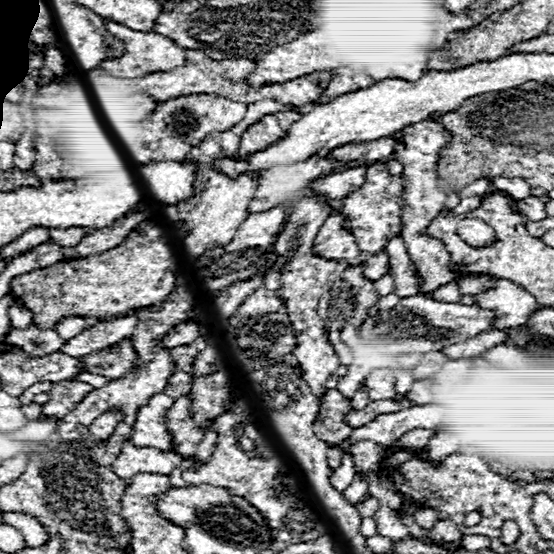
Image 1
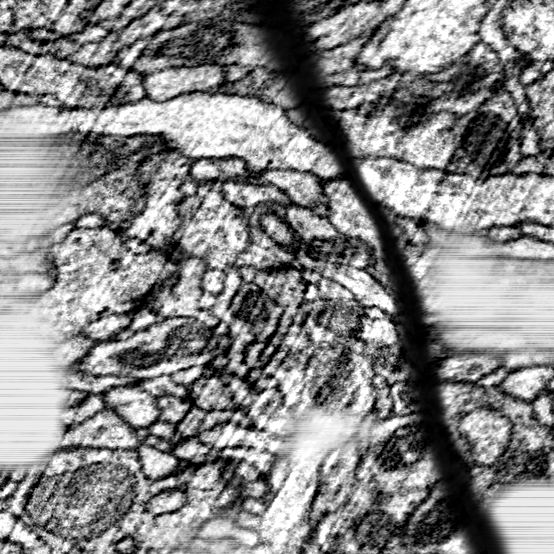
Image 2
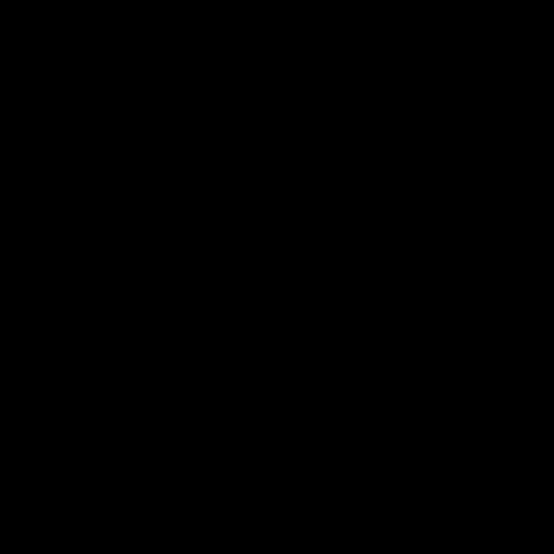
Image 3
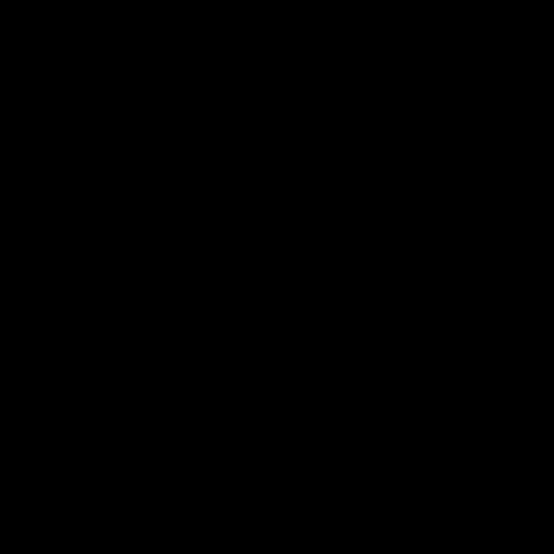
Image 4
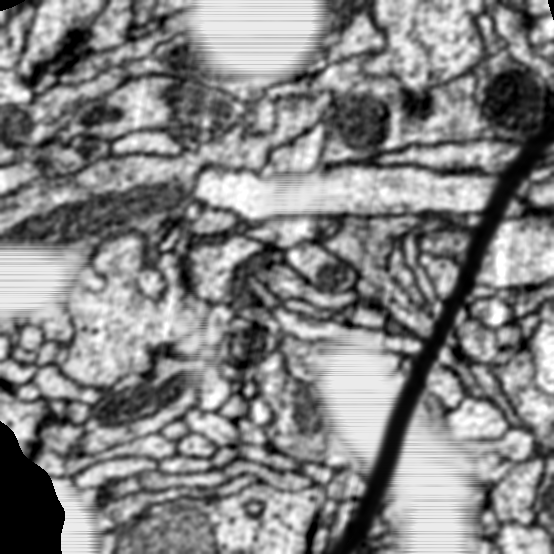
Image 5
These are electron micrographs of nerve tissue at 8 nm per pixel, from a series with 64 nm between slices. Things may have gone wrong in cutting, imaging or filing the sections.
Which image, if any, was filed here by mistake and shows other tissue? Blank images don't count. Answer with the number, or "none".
none

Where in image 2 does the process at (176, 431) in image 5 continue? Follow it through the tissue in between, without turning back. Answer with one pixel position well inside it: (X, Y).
(161, 385)

